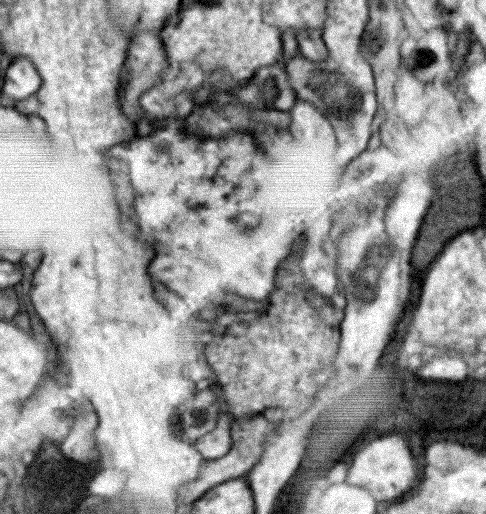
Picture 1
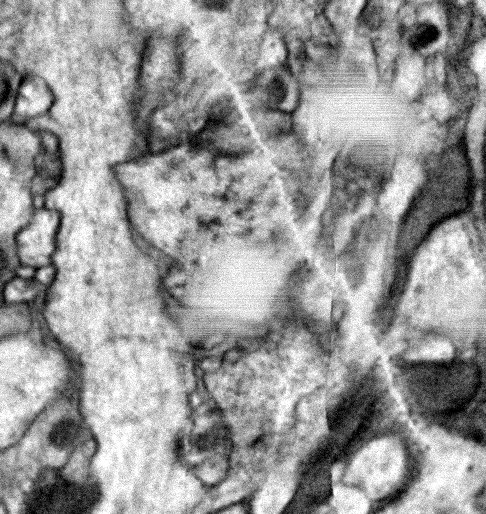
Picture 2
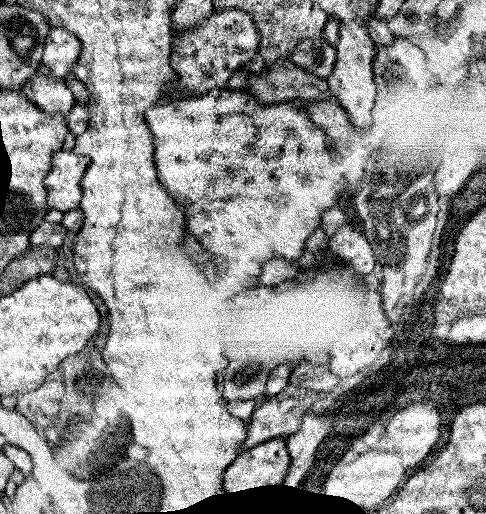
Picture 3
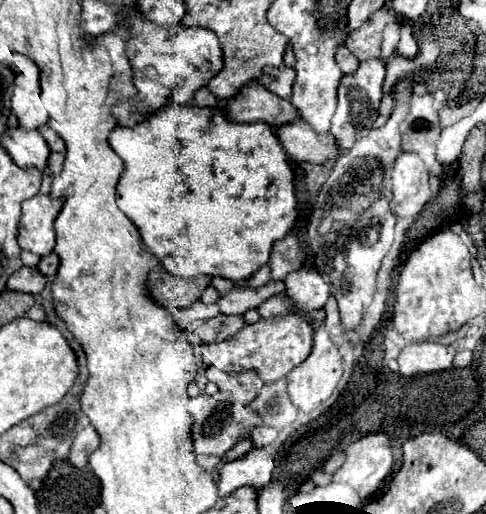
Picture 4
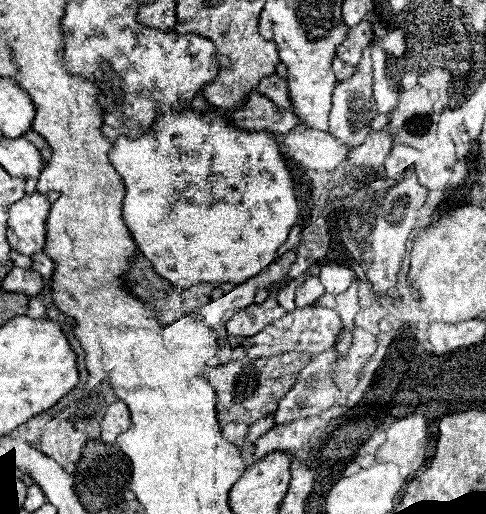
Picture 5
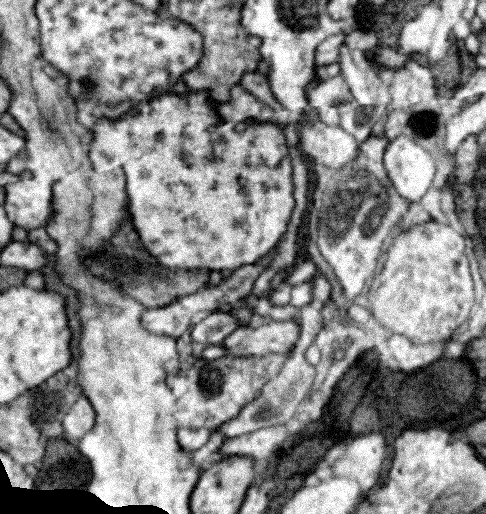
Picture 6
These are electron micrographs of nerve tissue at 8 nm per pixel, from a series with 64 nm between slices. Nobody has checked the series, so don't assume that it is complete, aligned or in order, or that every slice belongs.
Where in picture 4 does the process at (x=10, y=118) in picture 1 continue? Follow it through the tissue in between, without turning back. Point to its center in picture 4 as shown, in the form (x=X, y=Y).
(x=28, y=149)

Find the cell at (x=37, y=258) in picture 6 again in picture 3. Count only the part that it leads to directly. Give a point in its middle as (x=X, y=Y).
(x=47, y=235)

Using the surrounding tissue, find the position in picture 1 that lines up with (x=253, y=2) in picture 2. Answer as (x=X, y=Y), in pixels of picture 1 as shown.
(x=249, y=1)

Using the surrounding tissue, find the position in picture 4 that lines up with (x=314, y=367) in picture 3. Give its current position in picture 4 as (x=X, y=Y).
(x=268, y=399)

